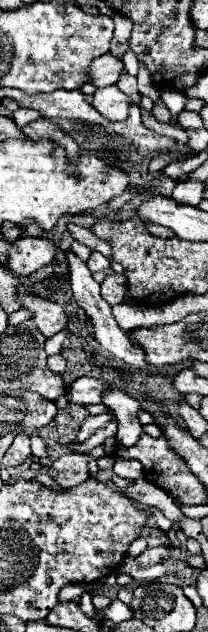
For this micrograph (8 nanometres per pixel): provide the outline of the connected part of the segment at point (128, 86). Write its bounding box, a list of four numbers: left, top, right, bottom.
[117,73,141,105]

